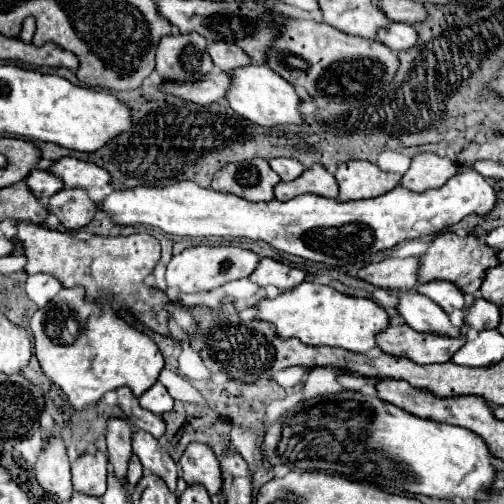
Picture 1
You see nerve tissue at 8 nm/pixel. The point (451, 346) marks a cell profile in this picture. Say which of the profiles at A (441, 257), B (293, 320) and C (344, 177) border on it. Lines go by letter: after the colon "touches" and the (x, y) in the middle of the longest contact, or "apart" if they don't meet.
A: apart
B: touches (377, 333)
C: apart

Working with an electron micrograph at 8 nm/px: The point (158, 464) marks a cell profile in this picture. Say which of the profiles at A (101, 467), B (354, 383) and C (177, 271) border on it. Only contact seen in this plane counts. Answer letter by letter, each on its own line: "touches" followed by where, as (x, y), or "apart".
A: apart
B: apart
C: apart

